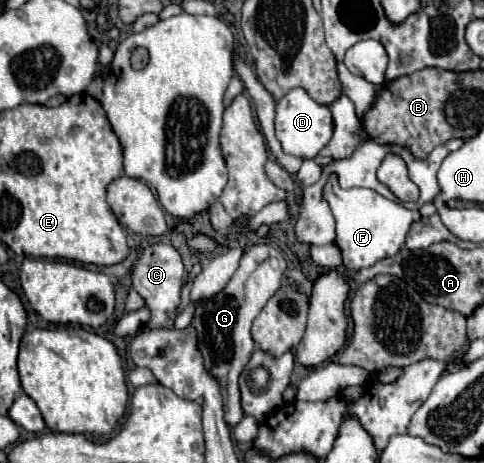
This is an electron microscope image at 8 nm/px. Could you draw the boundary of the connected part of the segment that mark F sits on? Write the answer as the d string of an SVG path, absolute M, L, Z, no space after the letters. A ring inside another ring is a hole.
M329 178L325 184L325 198L333 210L337 222L335 244L341 250L343 264L347 270L361 270L373 266L377 260L395 256L405 242L409 226L419 218L417 210L407 210L403 204L391 202L375 190L369 188L339 188L339 182Z

